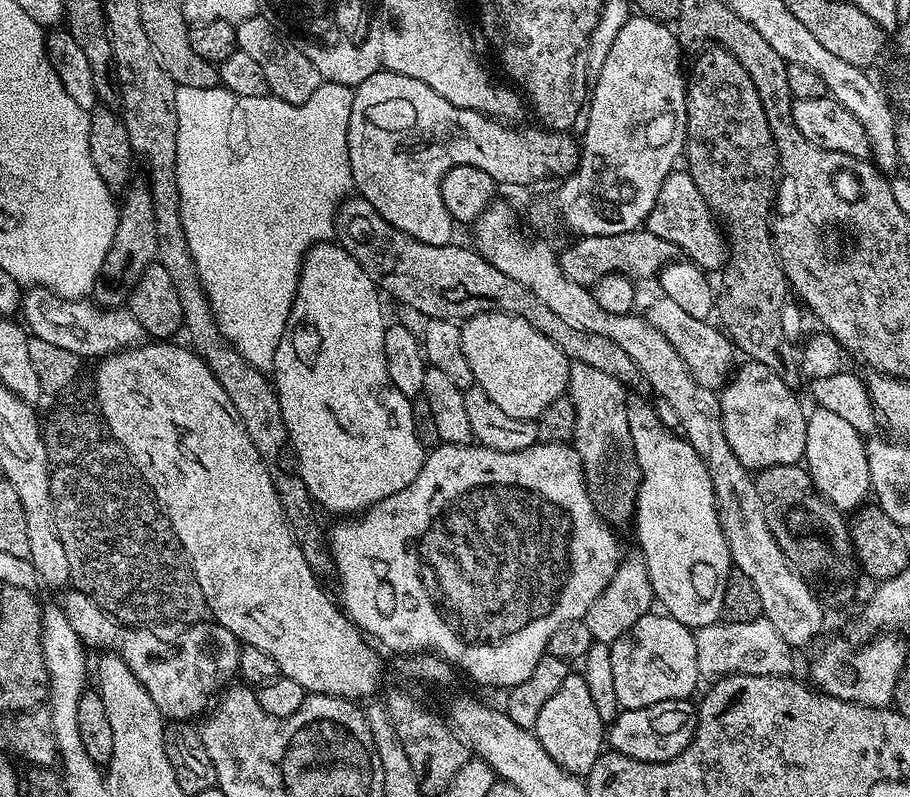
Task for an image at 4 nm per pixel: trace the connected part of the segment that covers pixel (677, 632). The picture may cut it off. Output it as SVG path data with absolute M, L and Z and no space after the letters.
M646 615L638 618L629 627L628 632L624 632L613 640L611 645L610 659L614 670L614 694L618 694L621 709L645 708L650 706L650 702L660 702L660 698L682 700L682 694L691 697L695 693L696 683L701 683L702 677L698 670L698 650L693 629L678 622L673 616Z

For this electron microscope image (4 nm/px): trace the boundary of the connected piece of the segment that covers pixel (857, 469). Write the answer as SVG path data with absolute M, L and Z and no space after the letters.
M816 410L813 416L811 413L803 463L816 491L841 513L851 513L865 503L864 495L868 496L870 492L866 440L862 433L850 426L850 422L838 418L834 410Z

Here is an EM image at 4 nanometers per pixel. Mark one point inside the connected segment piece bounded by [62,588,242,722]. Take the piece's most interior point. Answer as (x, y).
(181, 667)

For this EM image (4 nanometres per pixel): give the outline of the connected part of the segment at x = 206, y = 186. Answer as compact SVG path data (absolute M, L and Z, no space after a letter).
M321 83L318 90L314 90L314 94L310 94L310 98L306 98L304 104L291 104L285 100L277 100L271 94L263 96L236 96L233 92L228 91L223 86L215 88L181 88L176 89L176 113L178 114L178 146L176 147L176 181L178 182L178 194L180 195L180 217L182 218L182 226L186 234L186 242L190 246L190 254L192 261L196 267L196 273L200 275L200 284L204 288L205 294L212 307L212 312L216 316L216 325L220 328L220 333L228 339L229 344L235 346L238 354L242 354L242 358L246 358L248 364L252 364L255 368L261 370L271 369L274 362L274 354L278 342L284 333L284 327L288 321L288 315L292 309L292 299L296 296L296 283L300 277L300 263L304 261L304 255L308 253L309 248L317 242L328 242L333 239L334 225L336 223L336 210L340 206L341 200L345 199L353 191L352 183L352 167L350 166L350 154L348 153L348 123L350 122L350 106L352 105L353 89L347 84L330 84Z

